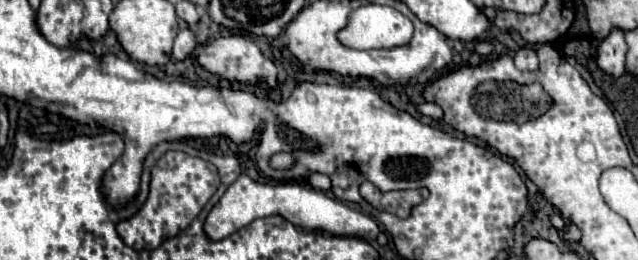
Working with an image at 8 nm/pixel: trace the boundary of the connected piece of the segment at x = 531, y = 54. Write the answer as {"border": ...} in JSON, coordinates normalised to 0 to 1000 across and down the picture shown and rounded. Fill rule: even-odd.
{"border":[[[817,181],[810,204],[807,204],[807,258],[817,265],[817,273],[839,273],[845,250],[842,235],[842,204],[839,188],[832,181]]]}

